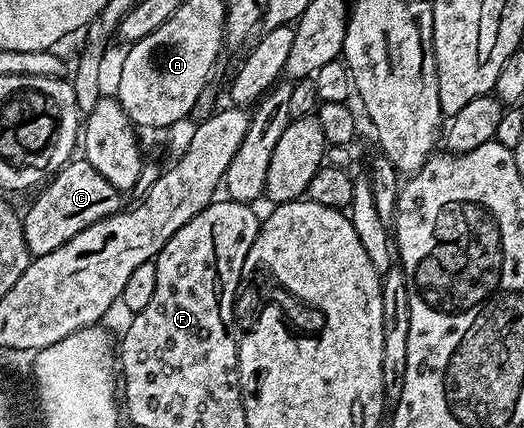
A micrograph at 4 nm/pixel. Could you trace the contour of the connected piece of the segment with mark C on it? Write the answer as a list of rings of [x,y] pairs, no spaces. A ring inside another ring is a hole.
[[[84,158],[71,159],[42,190],[34,205],[22,216],[22,237],[31,257],[52,254],[52,250],[64,246],[68,238],[76,238],[80,230],[111,216],[120,208],[120,193],[114,189],[112,182],[108,182],[108,178],[96,174],[94,167]]]

